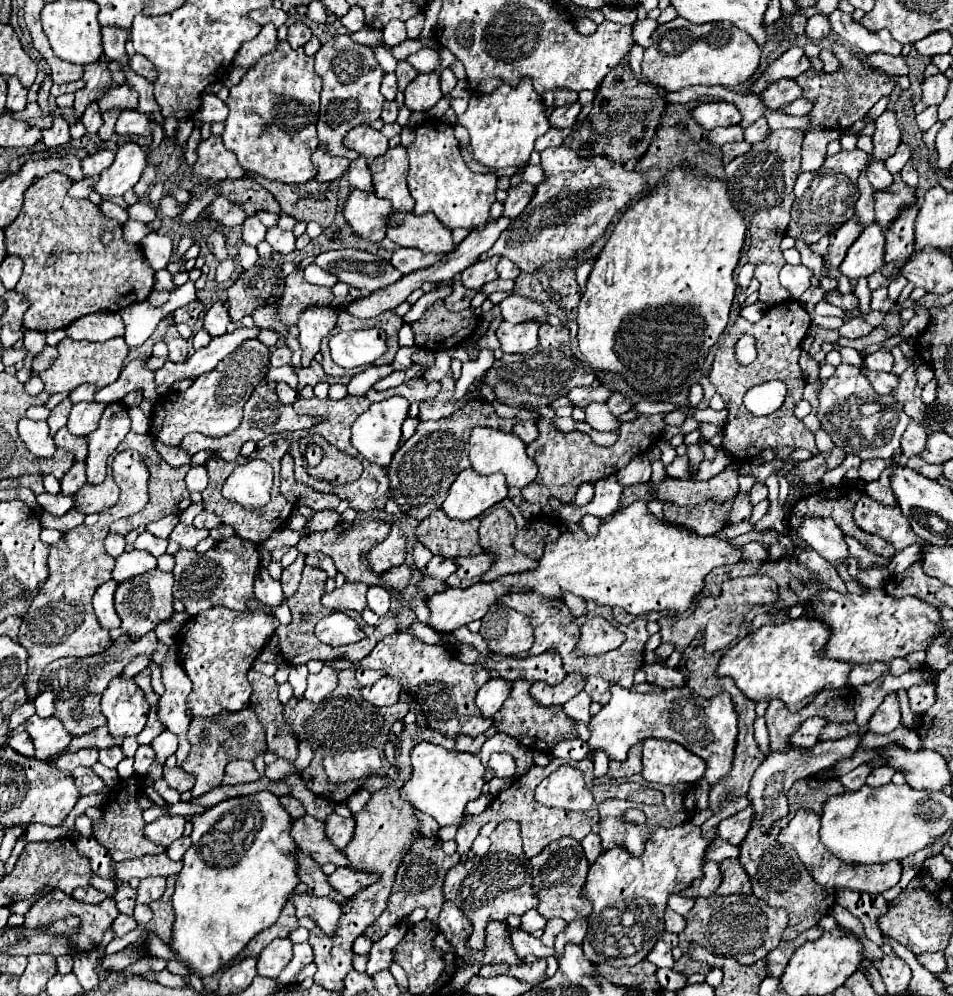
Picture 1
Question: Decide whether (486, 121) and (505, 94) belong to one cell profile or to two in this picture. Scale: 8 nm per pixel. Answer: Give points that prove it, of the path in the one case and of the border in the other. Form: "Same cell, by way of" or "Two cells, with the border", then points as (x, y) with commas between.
Same cell, by way of (493, 107)

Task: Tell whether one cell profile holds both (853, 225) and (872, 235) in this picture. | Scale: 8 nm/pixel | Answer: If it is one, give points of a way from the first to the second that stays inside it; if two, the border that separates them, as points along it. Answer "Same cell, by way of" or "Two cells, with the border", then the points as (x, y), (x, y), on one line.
Two cells, with the border (839, 269), (839, 266), (845, 259), (848, 249), (852, 246), (852, 243), (854, 243), (854, 241), (862, 234), (862, 231), (864, 231), (865, 226)

